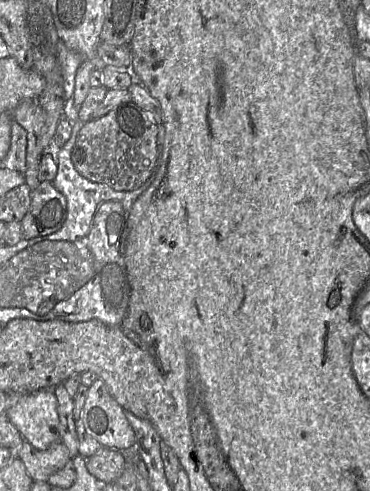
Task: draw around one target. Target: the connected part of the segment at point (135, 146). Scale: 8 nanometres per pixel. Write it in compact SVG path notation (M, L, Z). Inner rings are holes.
M129 100L104 116L84 123L71 153L72 163L84 178L119 191L132 191L149 178L157 160L159 127L140 106Z

